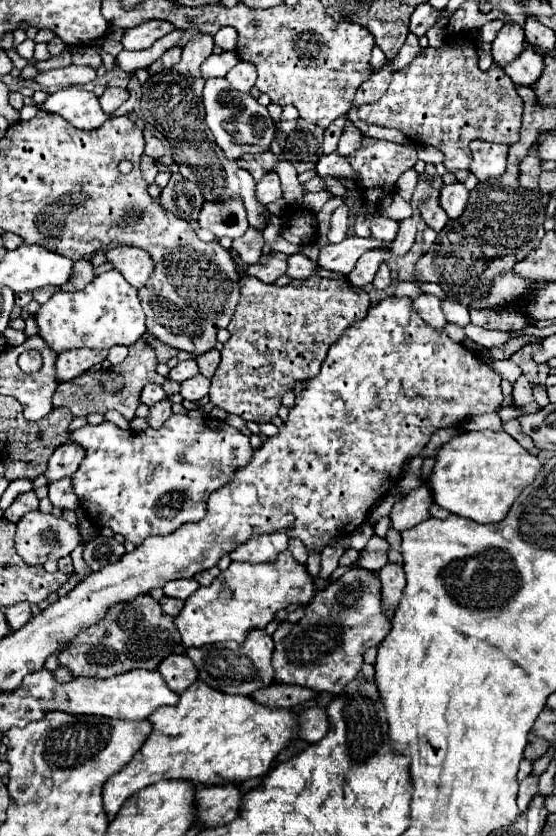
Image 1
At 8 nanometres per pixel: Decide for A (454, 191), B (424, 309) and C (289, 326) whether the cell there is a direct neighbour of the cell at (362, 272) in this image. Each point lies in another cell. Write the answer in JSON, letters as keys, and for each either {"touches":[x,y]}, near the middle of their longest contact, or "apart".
{"A":"apart","B":"apart","C":{"touches":[352,285]}}

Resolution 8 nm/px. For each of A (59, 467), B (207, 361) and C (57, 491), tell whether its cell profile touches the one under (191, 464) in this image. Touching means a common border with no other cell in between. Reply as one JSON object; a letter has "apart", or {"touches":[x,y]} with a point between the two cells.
{"A":{"touches":[83,449]},"B":"apart","C":{"touches":[74,491]}}

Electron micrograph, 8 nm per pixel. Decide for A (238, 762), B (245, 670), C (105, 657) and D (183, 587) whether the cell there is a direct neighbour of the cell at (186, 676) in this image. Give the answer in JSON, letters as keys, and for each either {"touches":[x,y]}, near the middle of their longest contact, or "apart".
{"A":{"touches":[188,687]},"B":{"touches":[193,663]},"C":{"touches":[167,656]},"D":"apart"}

